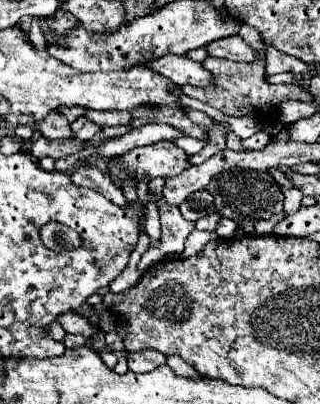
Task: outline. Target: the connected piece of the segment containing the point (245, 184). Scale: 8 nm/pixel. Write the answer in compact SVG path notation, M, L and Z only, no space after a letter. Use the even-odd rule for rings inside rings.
M246 169L224 171L224 173L216 175L208 183L206 189L214 195L216 211L222 217L234 219L238 225L242 225L246 221L256 223L256 221L262 221L262 219L270 219L272 215L278 215L284 209L282 187L272 179L272 175L268 171L246 171Z

